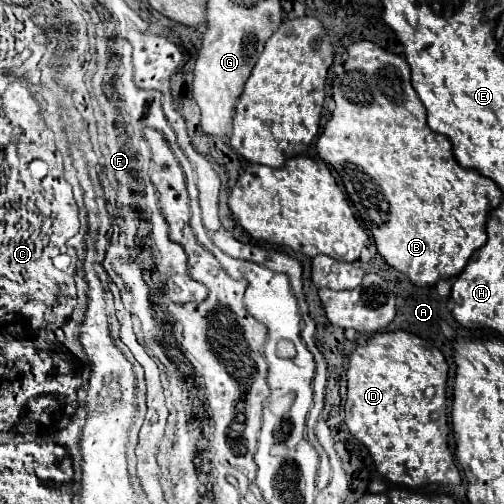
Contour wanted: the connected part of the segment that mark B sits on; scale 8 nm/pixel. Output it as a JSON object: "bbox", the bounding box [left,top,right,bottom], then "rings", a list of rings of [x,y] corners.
{"bbox":[317,40,503,286],"rings":[[[359,40],[359,42],[353,42],[349,48],[347,48],[347,54],[349,54],[349,60],[345,62],[345,74],[339,76],[339,86],[333,86],[333,100],[335,100],[335,110],[331,114],[331,120],[327,122],[327,126],[323,128],[319,140],[317,140],[317,152],[319,156],[331,164],[337,174],[341,176],[343,180],[343,186],[353,202],[353,206],[357,208],[359,212],[359,218],[363,222],[363,226],[371,232],[371,236],[375,238],[375,244],[377,244],[377,250],[379,254],[387,260],[389,266],[397,268],[399,272],[403,272],[405,276],[409,276],[409,280],[417,286],[433,286],[437,284],[437,280],[441,278],[453,278],[453,276],[459,276],[463,272],[463,268],[467,266],[469,258],[473,256],[473,252],[477,252],[487,236],[485,236],[485,218],[487,214],[491,212],[491,208],[495,208],[501,200],[503,200],[503,192],[499,190],[499,186],[489,180],[489,178],[483,178],[477,170],[469,170],[469,168],[463,168],[459,166],[459,162],[455,160],[453,156],[453,150],[451,150],[451,142],[447,140],[447,136],[443,134],[437,134],[437,132],[431,132],[431,128],[427,128],[427,122],[425,122],[425,108],[417,96],[417,92],[413,90],[411,86],[411,68],[407,64],[407,60],[403,56],[397,56],[397,54],[391,54],[387,50],[383,50],[381,46],[369,42],[369,40]]]}

